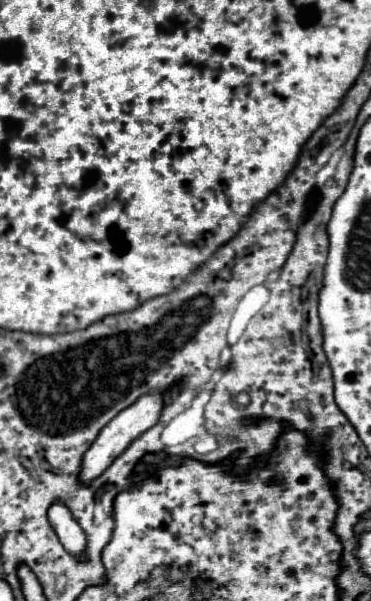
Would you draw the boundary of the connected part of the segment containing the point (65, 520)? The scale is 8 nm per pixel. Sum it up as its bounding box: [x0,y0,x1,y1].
[49,504,87,558]

